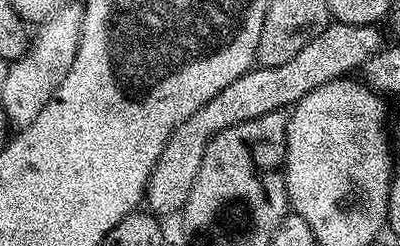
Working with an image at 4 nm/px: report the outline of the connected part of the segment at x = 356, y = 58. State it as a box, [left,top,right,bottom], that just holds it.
[144,22,384,216]

